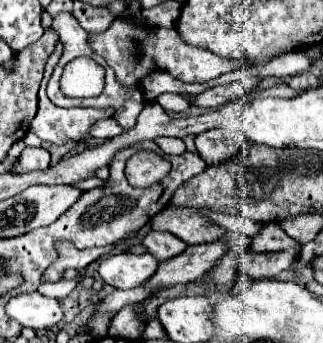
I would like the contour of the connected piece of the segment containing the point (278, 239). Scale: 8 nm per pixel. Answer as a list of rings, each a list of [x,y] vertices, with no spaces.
[[[277,223],[265,225],[251,241],[253,253],[275,253],[297,247],[297,241],[293,241]]]

